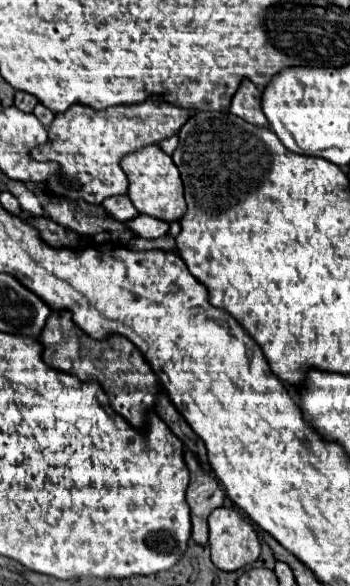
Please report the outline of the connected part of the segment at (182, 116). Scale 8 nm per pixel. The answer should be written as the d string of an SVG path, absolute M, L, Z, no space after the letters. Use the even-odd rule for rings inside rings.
M161 96L149 98L143 104L111 106L99 112L83 104L71 106L67 112L57 114L47 130L49 152L33 150L35 160L55 160L61 164L61 172L47 180L43 188L55 196L73 200L83 198L89 204L101 204L109 196L125 194L127 176L121 170L123 156L177 134L177 130L187 122L189 112L189 108L175 108L175 104L169 104Z

